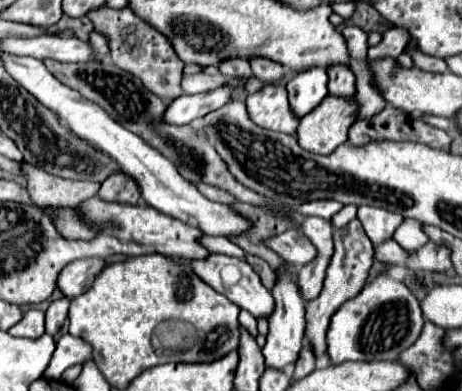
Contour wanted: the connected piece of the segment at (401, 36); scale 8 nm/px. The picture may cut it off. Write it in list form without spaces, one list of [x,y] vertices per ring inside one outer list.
[[[391,28],[391,30],[383,32],[381,42],[379,42],[377,46],[369,46],[367,56],[369,56],[371,60],[375,60],[375,58],[383,58],[383,56],[397,58],[397,56],[405,50],[407,42],[409,42],[409,34],[407,34],[405,28],[403,28],[403,32],[401,32],[399,28]]]

